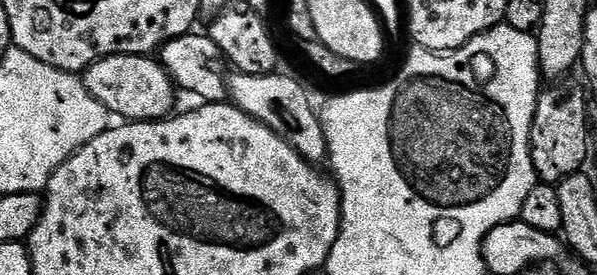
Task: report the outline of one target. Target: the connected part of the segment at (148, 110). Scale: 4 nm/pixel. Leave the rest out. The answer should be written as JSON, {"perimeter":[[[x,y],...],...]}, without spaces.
{"perimeter":[[[149,55],[106,56],[102,60],[97,60],[92,67],[86,69],[84,83],[86,89],[92,94],[92,98],[96,98],[96,102],[100,102],[105,106],[107,112],[113,114],[115,117],[122,116],[118,118],[126,122],[165,120],[175,111],[174,92],[176,93],[176,85],[161,63]]]}

